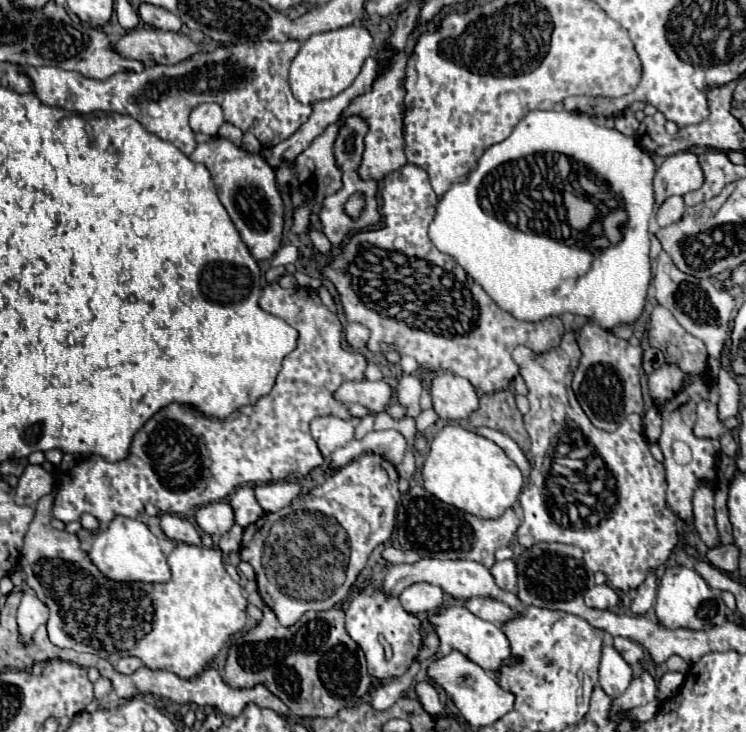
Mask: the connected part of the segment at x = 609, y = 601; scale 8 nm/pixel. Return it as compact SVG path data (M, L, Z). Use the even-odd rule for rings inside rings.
M603 583L603 585L595 585L585 593L585 603L595 609L613 609L619 603L619 595L613 587Z

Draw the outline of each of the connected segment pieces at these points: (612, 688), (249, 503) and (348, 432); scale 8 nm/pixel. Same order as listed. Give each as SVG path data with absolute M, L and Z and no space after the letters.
M603 647L603 657L599 665L599 685L601 689L611 697L619 697L625 693L631 681L631 667L625 663L625 659L611 647Z
M247 485L247 487L239 487L231 499L229 499L233 511L235 511L235 521L241 525L241 527L247 527L249 523L255 523L263 513L261 505L257 503L255 495L253 495L253 487Z
M317 417L310 424L310 430L323 457L329 457L335 449L347 445L353 439L353 429L359 419L339 417Z

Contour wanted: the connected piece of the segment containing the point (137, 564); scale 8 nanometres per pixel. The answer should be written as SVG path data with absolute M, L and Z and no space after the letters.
M115 517L107 531L99 533L93 541L93 547L89 549L91 561L113 581L145 581L145 583L165 583L171 579L171 571L167 565L167 559L159 547L157 537L153 531L129 517Z

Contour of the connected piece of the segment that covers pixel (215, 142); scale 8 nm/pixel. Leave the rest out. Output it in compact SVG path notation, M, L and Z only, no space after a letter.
M221 137L197 145L191 155L191 161L203 163L209 169L215 189L219 193L219 201L223 203L223 207L227 207L227 213L231 215L251 255L257 261L269 259L281 245L285 215L283 199L275 187L275 171L267 165L261 155L249 155L241 147L235 147L231 141Z

